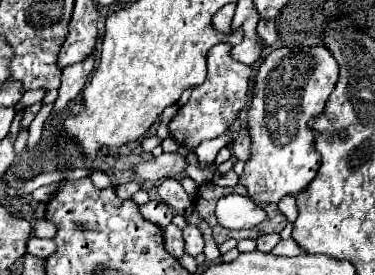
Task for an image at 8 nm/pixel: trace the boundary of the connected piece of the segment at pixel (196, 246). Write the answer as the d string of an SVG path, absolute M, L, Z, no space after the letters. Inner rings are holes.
M187 225L183 229L183 237L185 237L185 253L189 253L193 257L197 257L199 253L203 253L205 241L203 241L201 231L195 225Z

